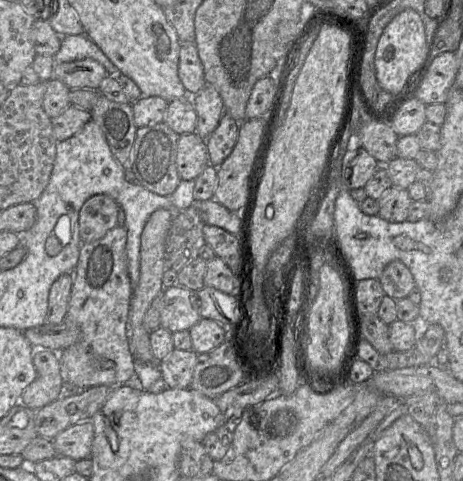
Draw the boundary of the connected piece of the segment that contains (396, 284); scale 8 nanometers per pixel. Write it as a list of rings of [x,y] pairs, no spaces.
[[[395,260],[385,267],[379,278],[379,282],[385,295],[392,299],[406,298],[415,289],[412,274],[399,260]]]

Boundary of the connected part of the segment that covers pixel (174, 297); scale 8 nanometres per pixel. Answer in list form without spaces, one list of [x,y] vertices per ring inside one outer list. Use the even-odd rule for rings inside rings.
[[[174,285],[162,291],[163,307],[160,313],[161,327],[171,333],[190,330],[201,320],[196,309],[196,292]]]

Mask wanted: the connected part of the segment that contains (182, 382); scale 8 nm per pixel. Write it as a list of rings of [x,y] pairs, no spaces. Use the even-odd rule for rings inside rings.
[[[175,349],[159,362],[162,377],[169,388],[190,387],[197,353],[192,350]]]

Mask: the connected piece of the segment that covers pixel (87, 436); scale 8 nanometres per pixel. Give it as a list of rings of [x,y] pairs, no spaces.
[[[91,418],[67,428],[52,440],[57,456],[69,457],[77,461],[90,457],[93,439],[94,426]]]

